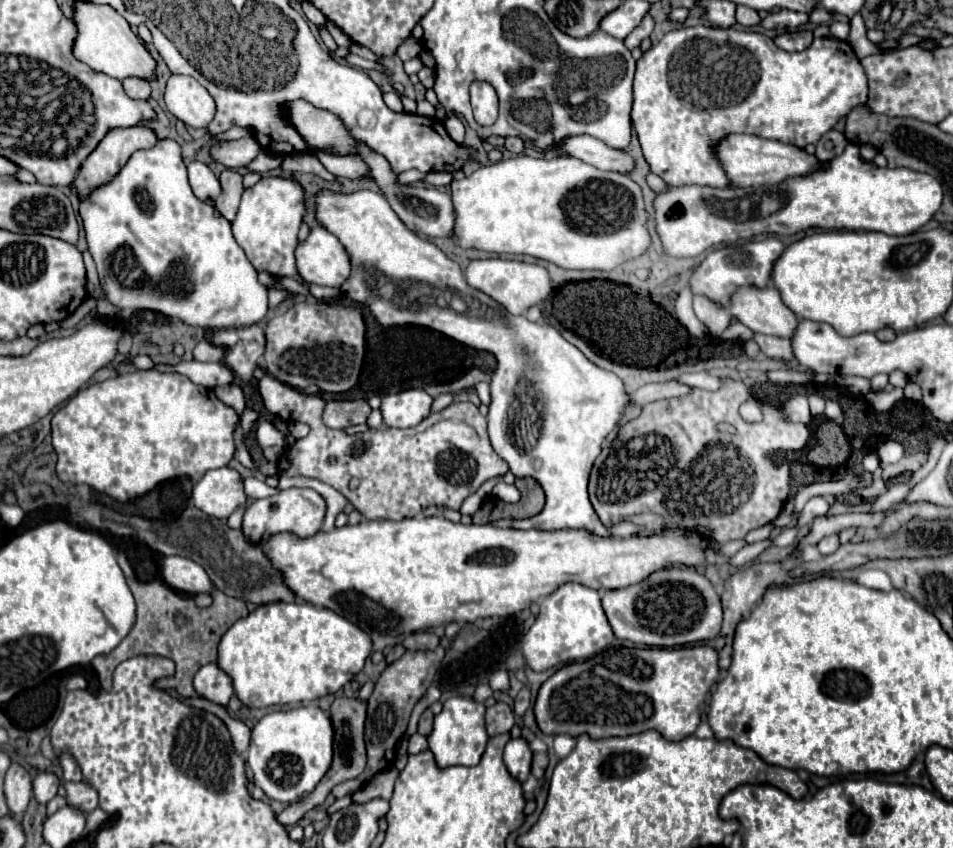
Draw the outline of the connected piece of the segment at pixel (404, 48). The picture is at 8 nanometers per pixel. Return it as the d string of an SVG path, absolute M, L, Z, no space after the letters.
M408 38L408 40L398 48L398 52L396 52L396 54L400 56L400 60L402 60L402 62L408 62L408 60L412 60L412 58L418 58L420 50L422 50L420 42L418 42L416 38Z

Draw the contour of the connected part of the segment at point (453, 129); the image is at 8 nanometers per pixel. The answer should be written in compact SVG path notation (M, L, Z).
M450 116L450 118L444 122L444 126L446 126L446 130L448 130L448 134L450 134L452 140L456 140L458 144L464 142L464 124L462 124L460 118Z

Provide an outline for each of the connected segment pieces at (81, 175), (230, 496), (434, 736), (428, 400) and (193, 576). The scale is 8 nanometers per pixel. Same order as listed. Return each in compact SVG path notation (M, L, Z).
M136 124L134 128L112 128L110 132L106 132L106 136L100 140L98 148L86 158L86 162L82 164L80 172L78 172L78 178L74 180L74 186L72 190L84 198L92 188L108 182L124 164L126 160L136 152L136 150L142 150L142 148L152 148L154 144L158 142L156 138L156 132L152 128L148 128L146 124Z
M232 468L206 472L192 490L192 502L208 516L228 518L238 506L246 506L240 474Z
M448 698L444 702L444 710L434 718L434 730L428 736L430 750L436 756L436 764L440 768L446 766L476 766L486 748L488 734L484 728L484 704L468 700L468 698Z
M422 388L402 390L382 398L384 424L392 428L412 428L418 426L432 412L434 398Z
M166 556L162 560L162 578L168 586L192 596L216 592L214 584L210 584L210 576L206 576L206 570L190 558Z

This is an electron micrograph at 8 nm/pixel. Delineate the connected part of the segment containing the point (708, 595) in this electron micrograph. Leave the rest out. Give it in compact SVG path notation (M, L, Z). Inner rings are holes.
M682 568L654 572L644 582L622 590L606 590L602 592L602 606L616 638L644 646L672 648L712 640L722 624L722 604L712 582L694 570Z

